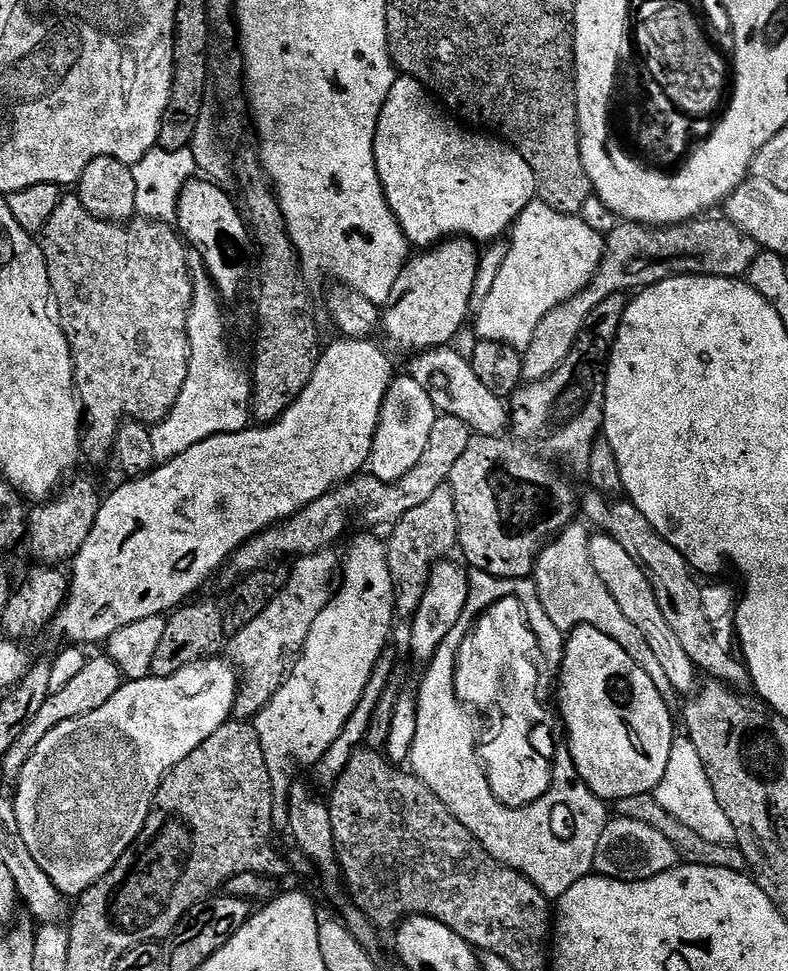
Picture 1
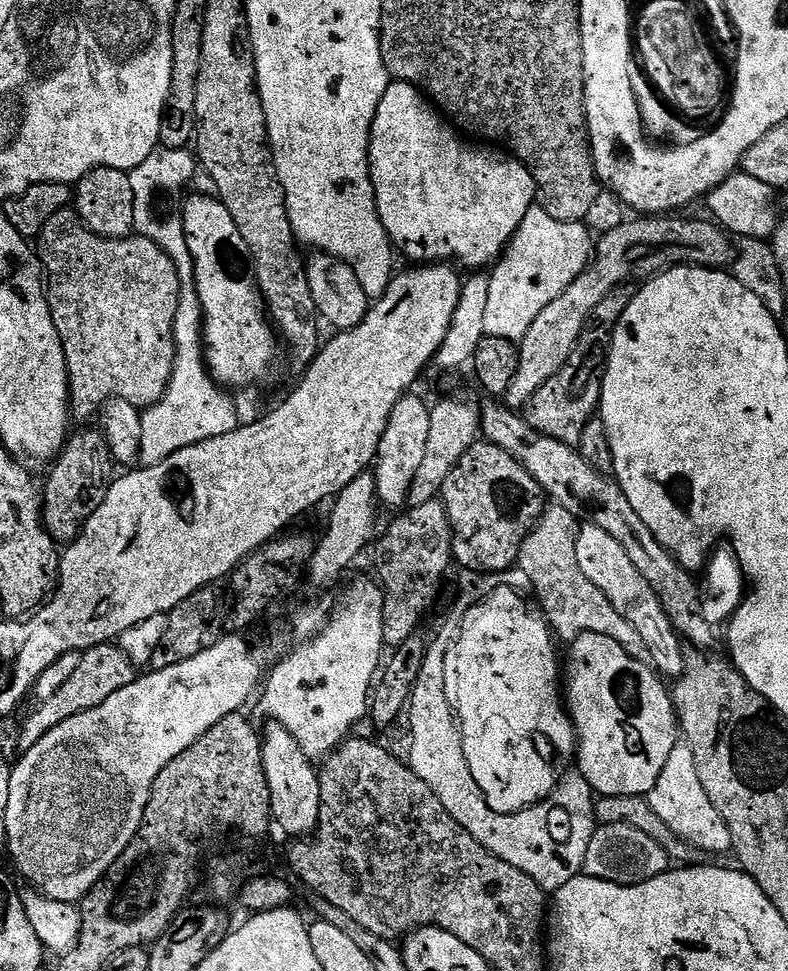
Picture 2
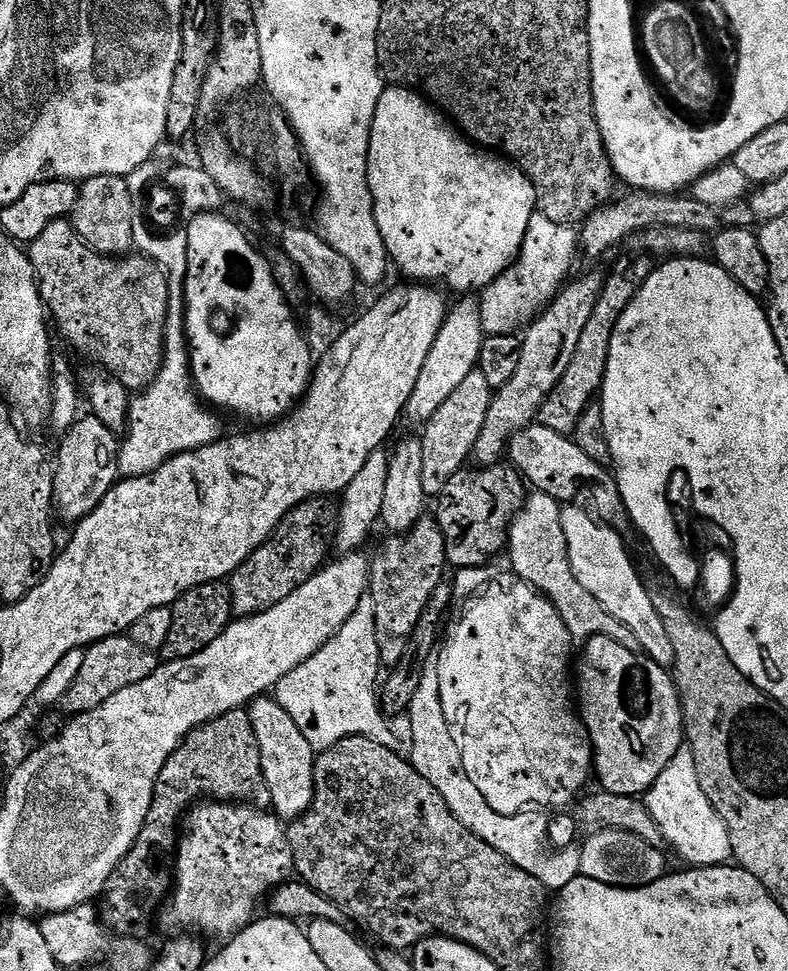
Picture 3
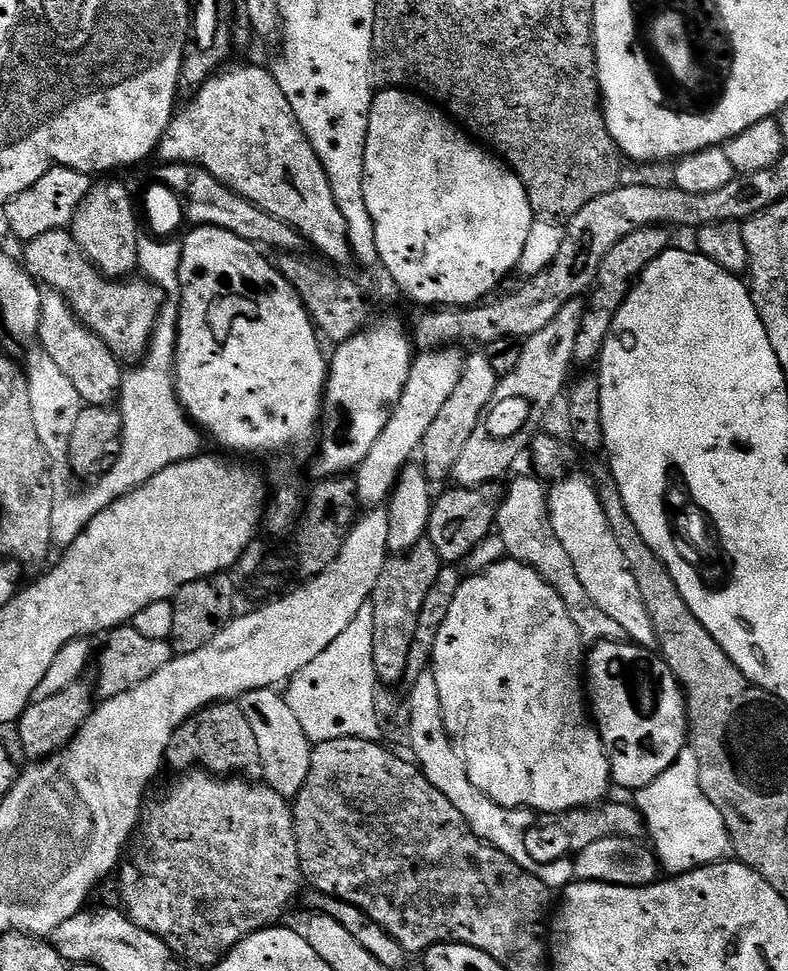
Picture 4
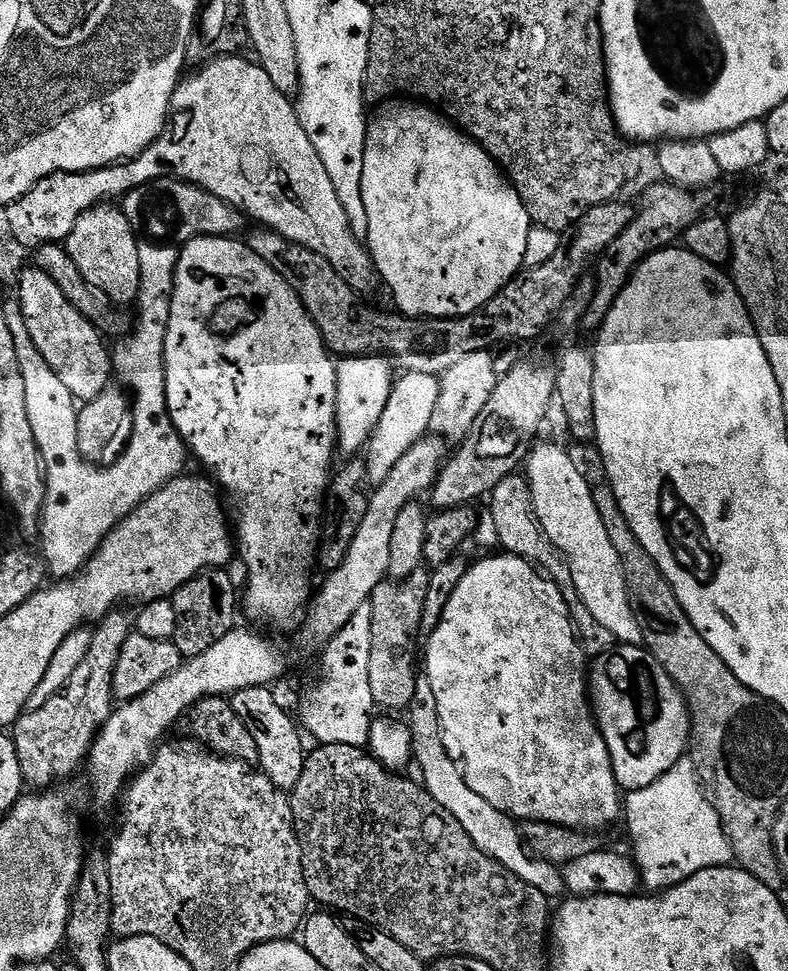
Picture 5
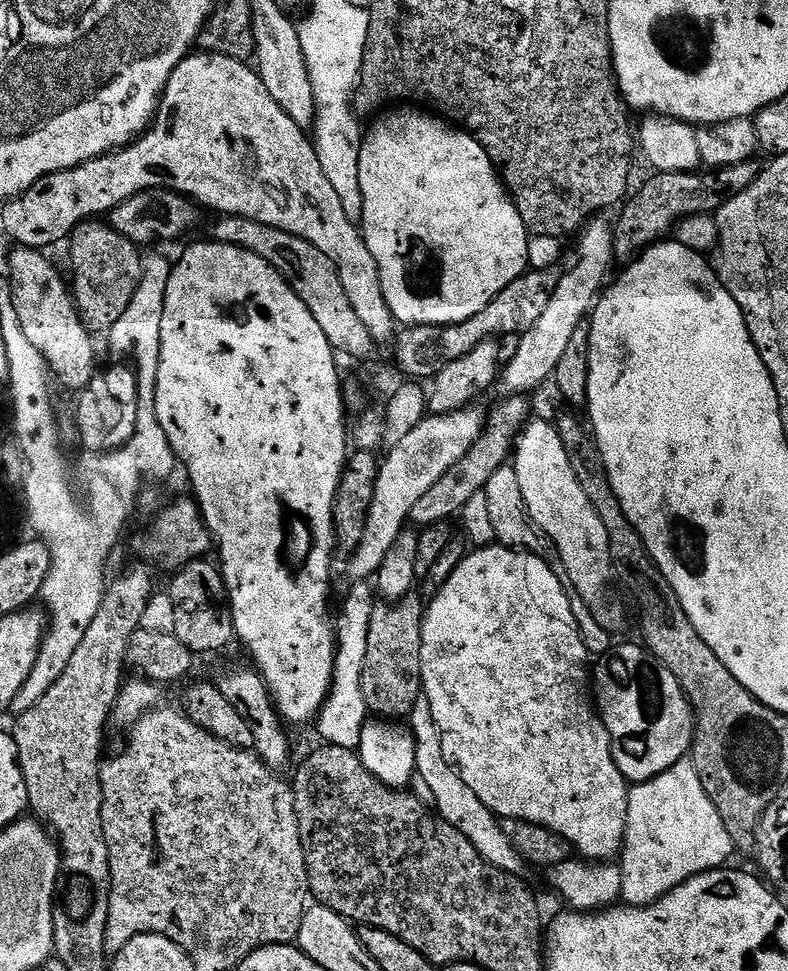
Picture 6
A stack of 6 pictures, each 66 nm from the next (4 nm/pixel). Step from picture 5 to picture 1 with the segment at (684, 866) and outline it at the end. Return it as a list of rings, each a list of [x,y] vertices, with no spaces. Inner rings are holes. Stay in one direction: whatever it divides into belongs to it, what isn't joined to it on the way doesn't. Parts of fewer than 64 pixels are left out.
[[[687,735],[675,737],[670,750],[670,762],[666,762],[666,774],[662,774],[662,782],[656,787],[654,795],[666,814],[678,818],[682,826],[688,826],[690,830],[694,830],[694,834],[706,838],[706,842],[735,845],[734,826],[730,826],[726,810],[718,806],[718,798],[714,798],[710,778],[706,778],[706,770],[702,766],[702,758],[698,758],[698,750],[694,750]]]

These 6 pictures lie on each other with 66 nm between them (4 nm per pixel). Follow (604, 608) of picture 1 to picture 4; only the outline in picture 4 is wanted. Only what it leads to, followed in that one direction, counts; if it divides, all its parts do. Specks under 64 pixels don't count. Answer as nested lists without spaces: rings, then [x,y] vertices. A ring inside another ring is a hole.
[[[535,475],[520,476],[509,486],[508,493],[499,501],[494,528],[505,543],[507,555],[533,568],[560,595],[570,618],[580,627],[585,637],[600,636],[596,638],[604,642],[619,641],[624,636],[622,626],[618,626],[618,622],[602,614],[582,590],[582,584],[578,582],[577,575],[574,574],[570,558],[566,550],[562,550],[562,542],[558,542],[558,538],[552,532],[548,521],[546,490],[539,483],[541,484],[541,481]]]

